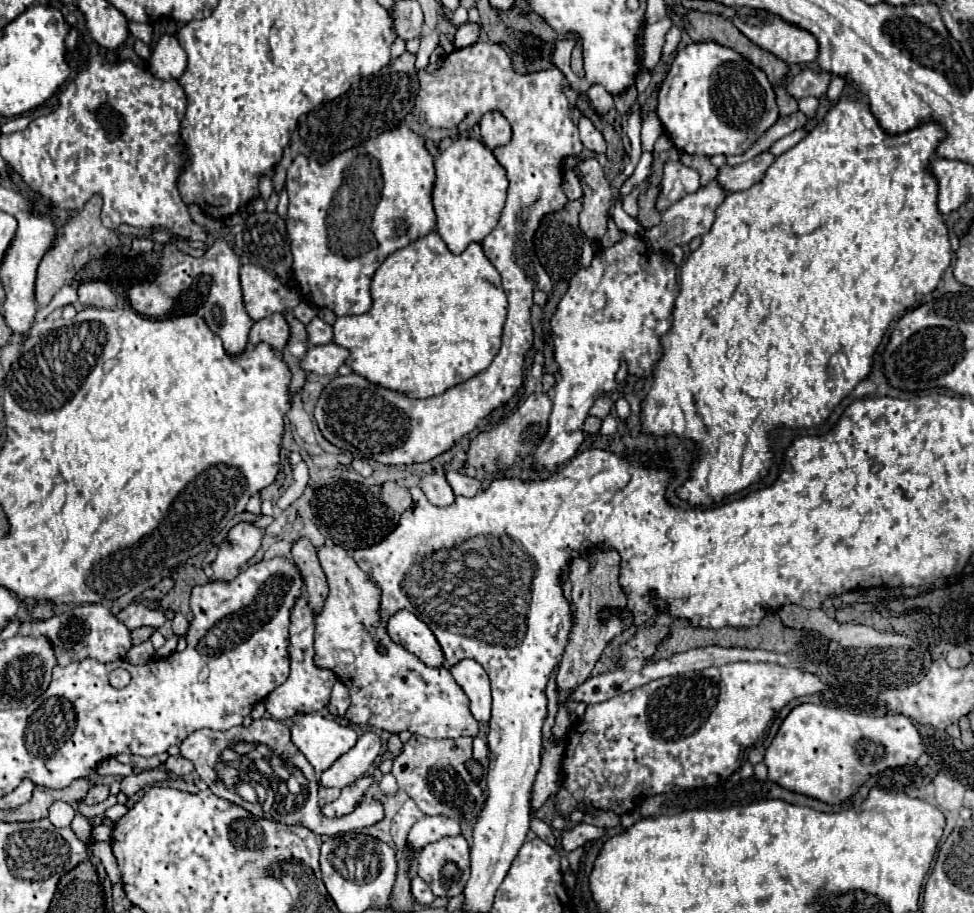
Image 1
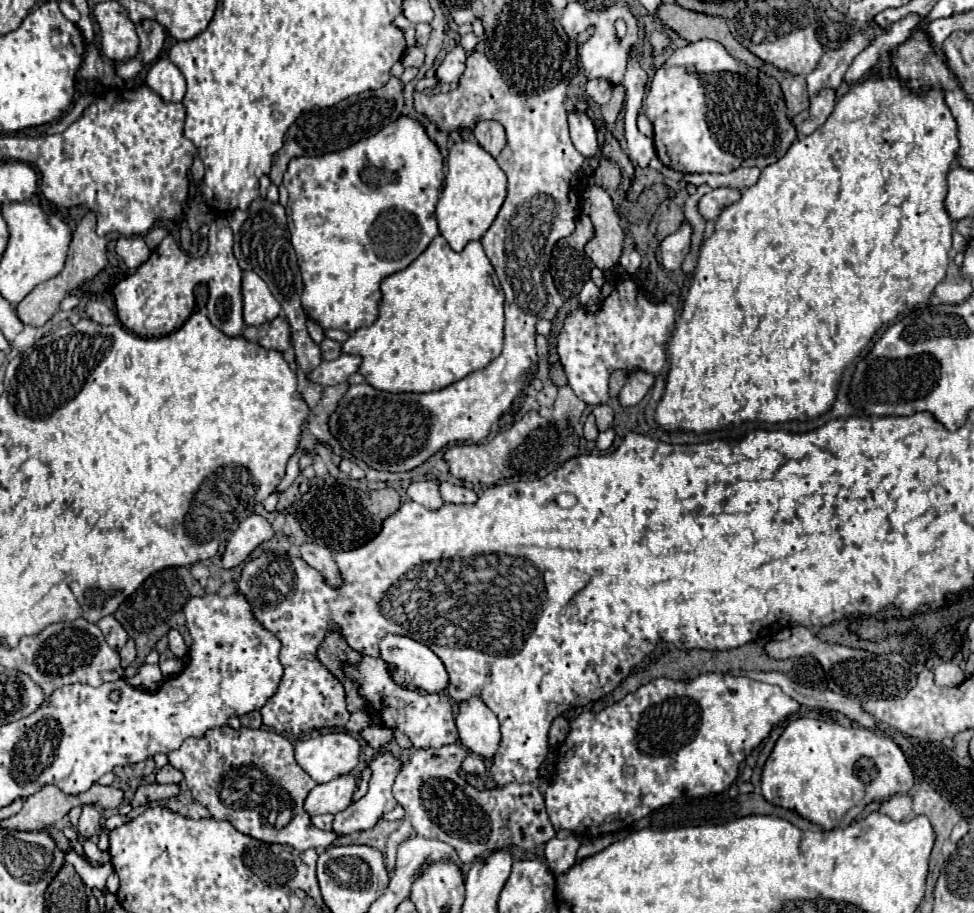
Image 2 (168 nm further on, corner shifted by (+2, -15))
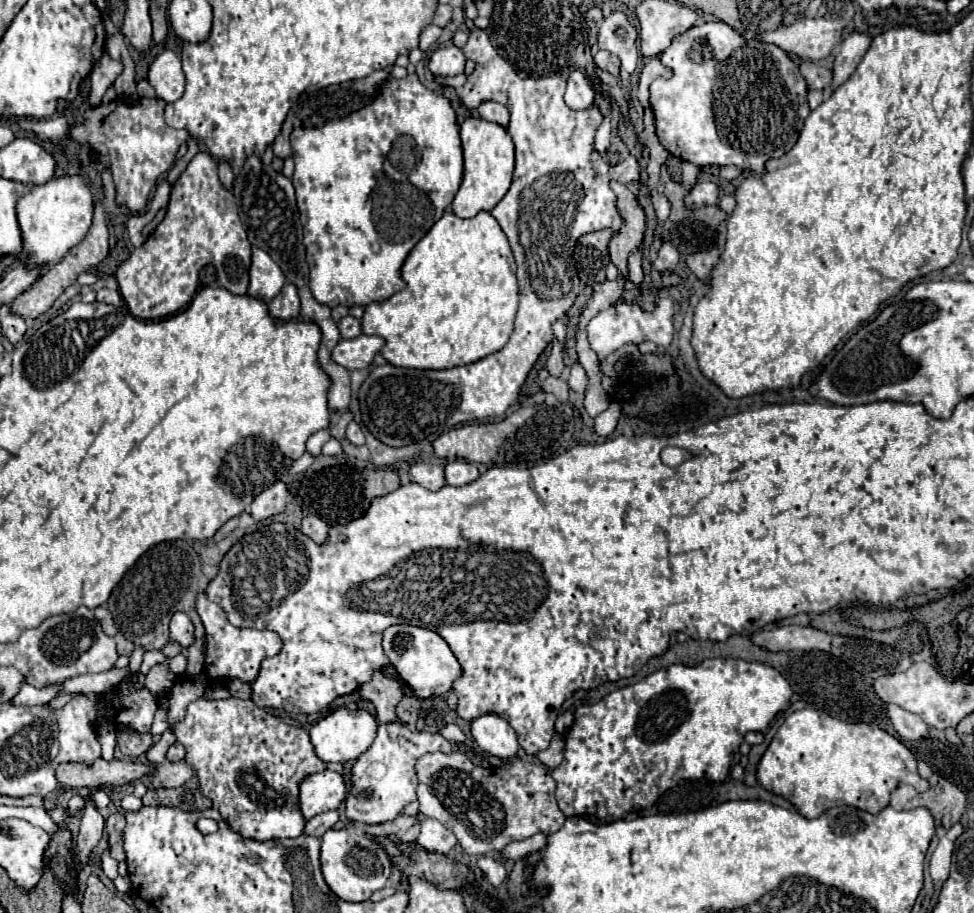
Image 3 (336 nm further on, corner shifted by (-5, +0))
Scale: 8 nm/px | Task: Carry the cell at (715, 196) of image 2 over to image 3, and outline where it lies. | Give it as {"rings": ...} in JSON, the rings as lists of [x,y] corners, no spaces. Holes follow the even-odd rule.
{"rings":[[[697,183],[687,195],[685,195],[685,207],[697,209],[701,205],[715,205],[719,201],[719,187],[715,183]]]}

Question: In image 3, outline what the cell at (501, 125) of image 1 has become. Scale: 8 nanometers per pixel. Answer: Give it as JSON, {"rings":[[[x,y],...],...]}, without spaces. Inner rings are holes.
{"rings":[[[483,101],[479,107],[477,107],[479,115],[487,121],[493,121],[493,123],[499,123],[503,127],[507,127],[509,123],[509,109],[501,103],[495,103],[495,101]]]}

